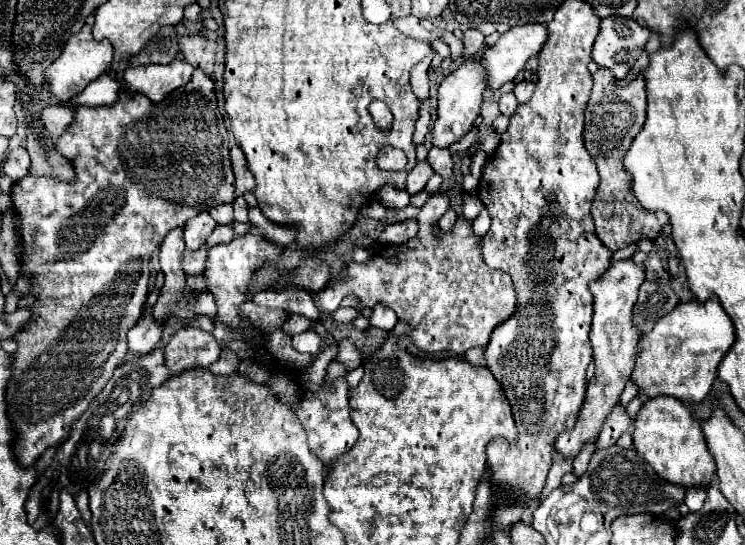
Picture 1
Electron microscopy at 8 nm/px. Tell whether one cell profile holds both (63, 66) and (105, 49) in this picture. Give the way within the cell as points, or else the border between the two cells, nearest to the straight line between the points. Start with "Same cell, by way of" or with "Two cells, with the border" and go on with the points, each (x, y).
Same cell, by way of (84, 60)

